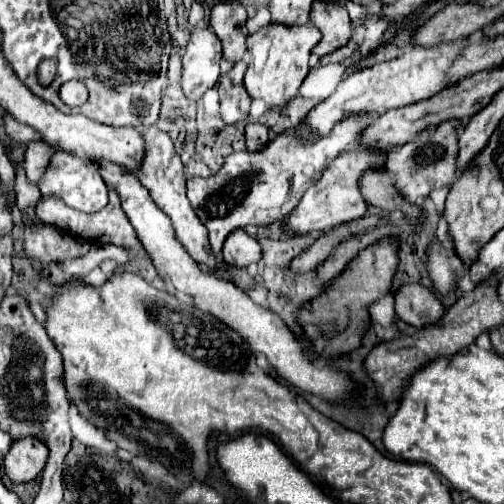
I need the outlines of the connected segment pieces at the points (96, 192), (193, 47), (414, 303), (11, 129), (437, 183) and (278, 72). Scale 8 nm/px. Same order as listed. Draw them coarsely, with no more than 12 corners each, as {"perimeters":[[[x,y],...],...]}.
{"perimeters":[[[53,155],[41,195],[85,213],[109,203],[107,185],[89,159]],[[207,27],[193,29],[181,87],[197,101],[217,85],[221,45]],[[417,283],[395,289],[395,317],[413,327],[437,323],[443,305]],[[5,117],[7,135],[23,145],[41,141],[41,135],[27,125]],[[461,119],[389,151],[385,167],[407,203],[457,175]],[[267,23],[247,37],[245,89],[269,109],[293,99],[321,31]]]}

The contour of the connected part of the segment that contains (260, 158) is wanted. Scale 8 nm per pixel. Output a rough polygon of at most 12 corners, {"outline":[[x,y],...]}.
{"outline":[[365,117],[315,143],[285,131],[189,179],[211,251],[239,227],[295,209],[327,163],[357,143]]}

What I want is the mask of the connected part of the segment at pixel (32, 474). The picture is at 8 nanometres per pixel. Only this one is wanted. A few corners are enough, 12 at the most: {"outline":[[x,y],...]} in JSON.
{"outline":[[17,439],[3,459],[13,483],[35,481],[49,449],[39,439]]}

